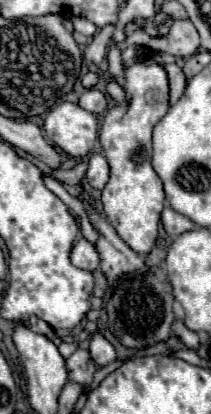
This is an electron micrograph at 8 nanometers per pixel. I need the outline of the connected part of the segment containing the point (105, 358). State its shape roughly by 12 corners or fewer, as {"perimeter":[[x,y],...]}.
{"perimeter":[[100,332],[92,334],[90,354],[98,366],[116,360],[116,350]]}

